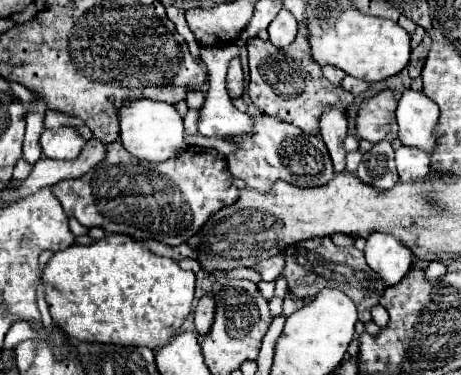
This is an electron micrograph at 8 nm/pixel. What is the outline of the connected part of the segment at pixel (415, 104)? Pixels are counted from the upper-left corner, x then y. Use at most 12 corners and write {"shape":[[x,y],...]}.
{"shape":[[403,91],[401,145],[431,155],[439,109],[423,91]]}

